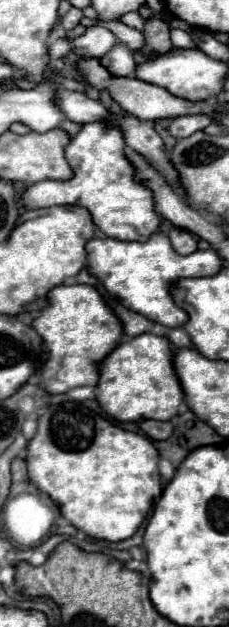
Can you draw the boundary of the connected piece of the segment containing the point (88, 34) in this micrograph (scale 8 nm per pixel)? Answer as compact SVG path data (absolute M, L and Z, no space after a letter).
M95 24L95 26L89 26L85 28L85 32L73 40L69 40L71 44L71 50L77 54L77 56L95 56L95 58L101 58L103 54L107 54L113 44L115 44L115 34L109 32L103 24Z

